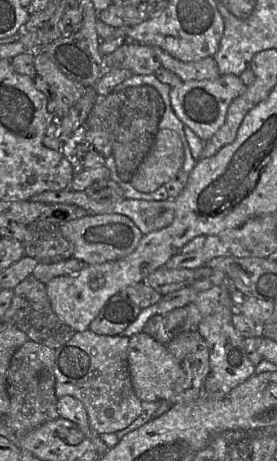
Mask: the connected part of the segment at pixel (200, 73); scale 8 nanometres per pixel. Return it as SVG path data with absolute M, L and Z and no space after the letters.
M151 46L161 60L162 67L178 75L182 82L214 80L220 76L216 61L208 56L198 61L181 61L158 46Z

